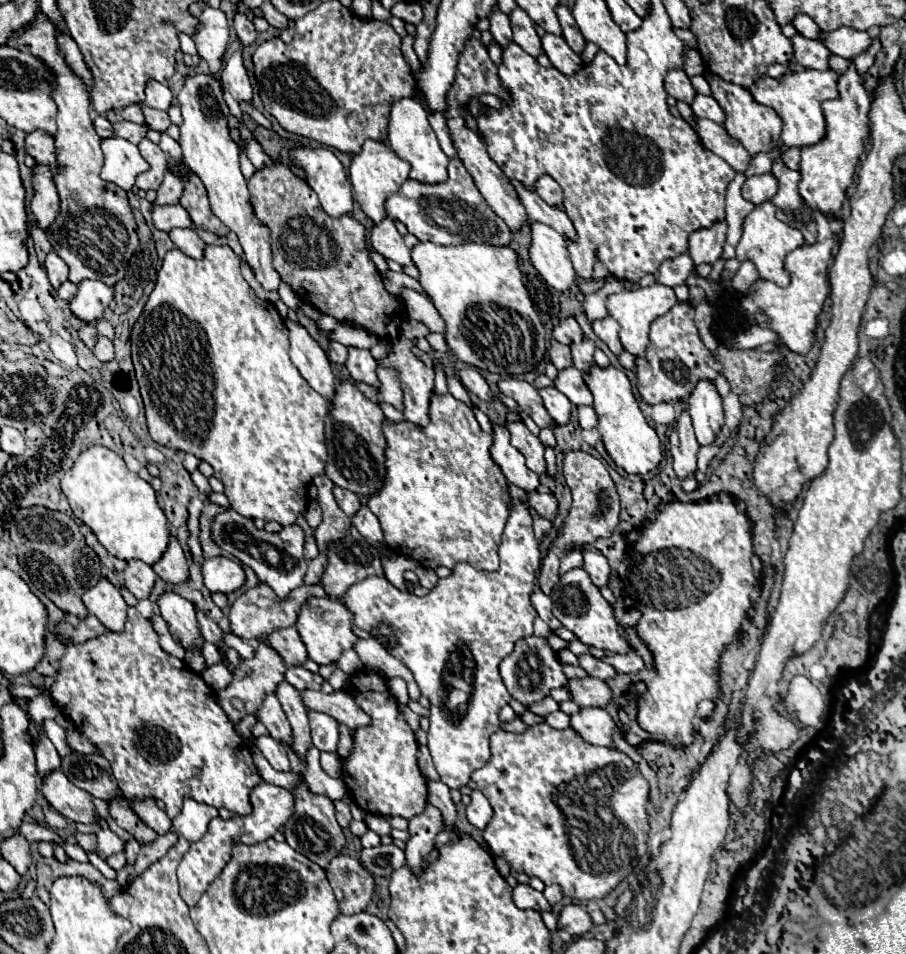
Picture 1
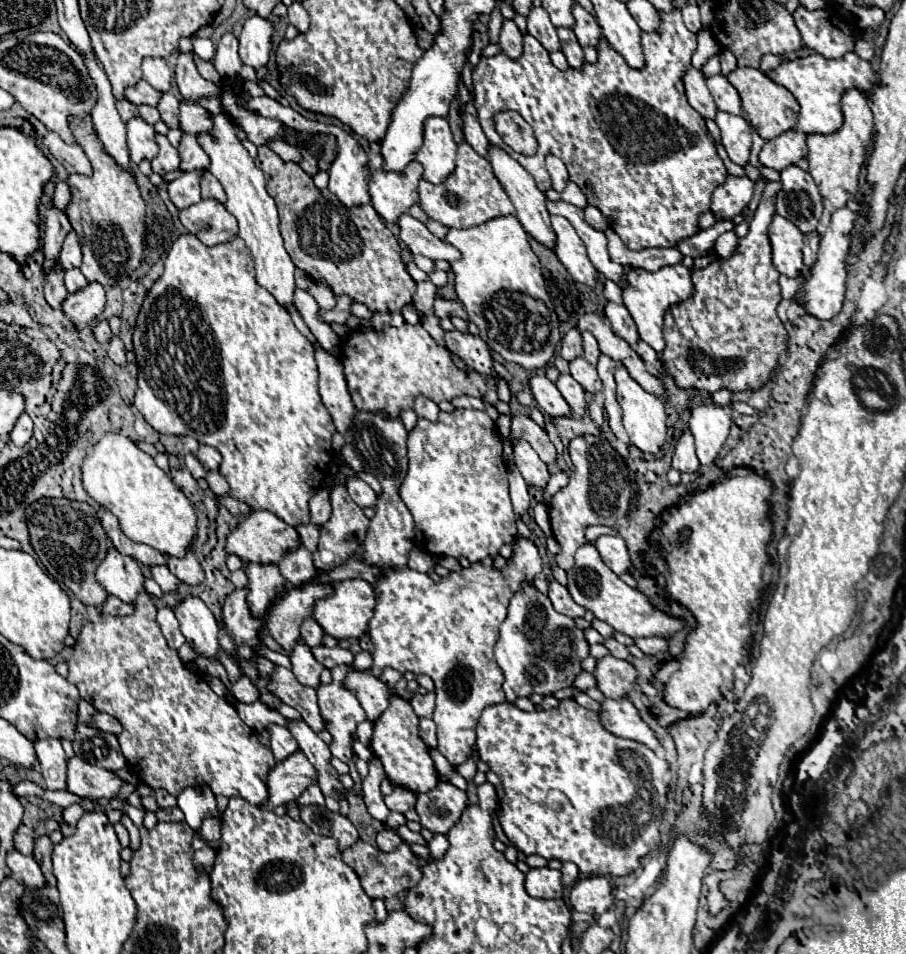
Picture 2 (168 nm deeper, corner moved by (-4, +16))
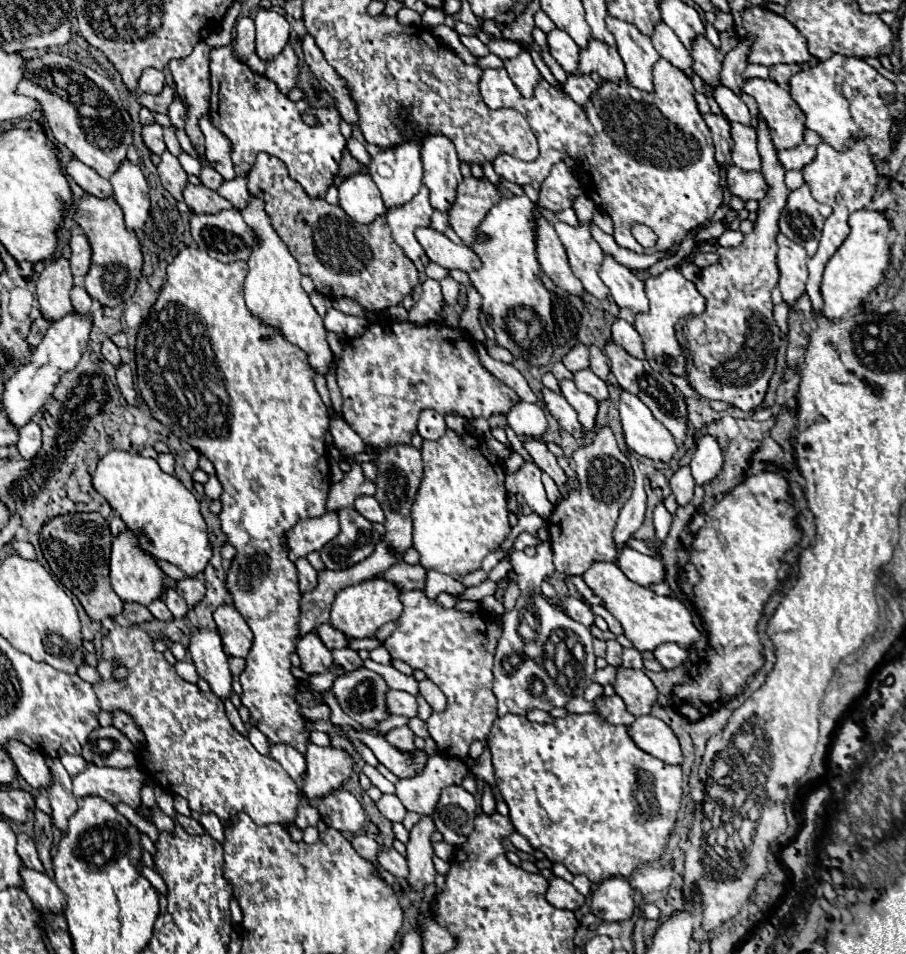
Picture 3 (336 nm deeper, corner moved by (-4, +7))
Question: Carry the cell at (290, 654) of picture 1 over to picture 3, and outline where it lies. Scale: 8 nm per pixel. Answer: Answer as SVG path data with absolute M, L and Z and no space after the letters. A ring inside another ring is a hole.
M324 623L324 625L316 627L316 633L320 635L320 639L324 641L324 645L326 645L328 649L342 649L342 647L348 647L350 637L344 637L344 633L340 633L338 629L332 629L330 623Z

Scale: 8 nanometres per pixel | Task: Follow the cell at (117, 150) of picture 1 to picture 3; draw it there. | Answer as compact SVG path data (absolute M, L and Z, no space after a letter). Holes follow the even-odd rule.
M158 123L146 125L146 127L142 129L144 143L148 145L148 149L150 149L152 153L158 153L158 155L164 153L164 139L162 139L162 133L164 133L164 129L162 129Z

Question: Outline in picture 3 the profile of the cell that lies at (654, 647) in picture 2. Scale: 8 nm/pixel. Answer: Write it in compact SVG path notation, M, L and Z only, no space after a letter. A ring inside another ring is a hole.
M664 643L656 647L654 655L664 665L664 669L676 669L688 661L688 651L676 643Z

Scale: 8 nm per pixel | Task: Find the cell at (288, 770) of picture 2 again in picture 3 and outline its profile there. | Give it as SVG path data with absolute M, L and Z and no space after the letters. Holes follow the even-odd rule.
M314 743L308 745L306 751L308 771L304 777L302 793L306 797L322 797L336 791L342 783L346 783L352 775L352 757L340 747L318 747Z

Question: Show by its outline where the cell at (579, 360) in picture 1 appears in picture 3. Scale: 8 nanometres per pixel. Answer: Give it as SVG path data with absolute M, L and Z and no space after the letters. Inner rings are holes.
M590 345L590 369L592 369L600 379L604 379L604 381L606 381L606 377L608 377L608 373L610 373L606 355L604 355L598 347L594 347L594 345Z

